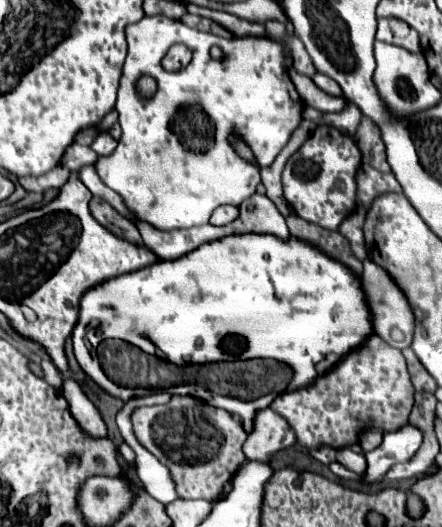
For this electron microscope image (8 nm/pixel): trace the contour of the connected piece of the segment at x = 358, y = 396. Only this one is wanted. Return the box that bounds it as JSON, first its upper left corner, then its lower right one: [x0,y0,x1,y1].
[270,334,414,448]

